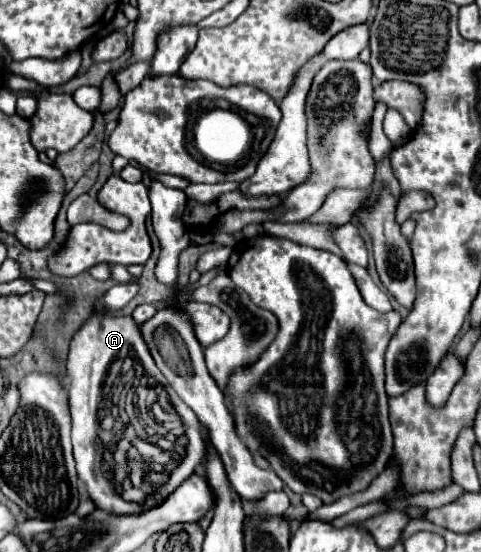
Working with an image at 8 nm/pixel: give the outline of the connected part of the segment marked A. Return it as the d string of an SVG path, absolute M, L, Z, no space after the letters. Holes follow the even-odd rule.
M95 312L95 316L91 316L79 328L71 342L67 358L67 378L67 402L73 422L71 440L77 472L97 508L115 510L115 514L133 514L153 508L163 502L181 482L185 482L203 462L205 438L201 434L199 420L195 412L175 394L175 390L163 378L161 370L155 366L143 338L139 336L139 324L131 316L109 316ZM149 418L169 418L169 422L165 422L163 428L163 422L161 426L147 424ZM149 432L173 434L177 438L173 450L185 452L177 468L171 470L167 482L159 484L155 492L153 486L149 488L149 484L143 482L143 478L131 478L127 474L127 454L131 448L149 446L149 450L169 450L167 446L161 448L159 444L151 444ZM119 452L123 452L121 458L117 458ZM115 464L121 466L121 470L115 470Z

